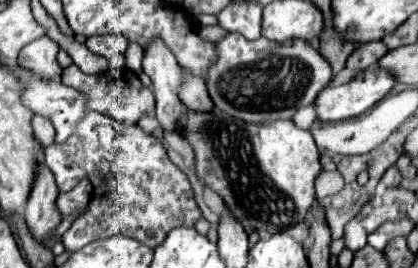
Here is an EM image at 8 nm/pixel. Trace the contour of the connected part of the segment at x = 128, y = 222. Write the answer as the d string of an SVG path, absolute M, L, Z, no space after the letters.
M87 110L75 134L83 140L83 170L93 184L93 196L87 214L63 234L65 248L75 252L97 238L113 234L127 234L155 248L171 228L193 226L201 218L187 176L167 158L155 136L145 134L137 124L125 126L95 110Z

